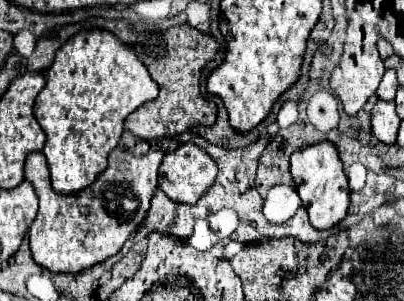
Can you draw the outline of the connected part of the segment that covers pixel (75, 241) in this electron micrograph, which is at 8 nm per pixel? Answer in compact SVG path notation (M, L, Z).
M114 148L108 156L108 170L102 172L92 186L76 194L56 194L50 184L44 154L30 154L26 158L24 174L40 200L38 216L28 232L34 260L54 274L68 274L96 266L120 252L150 208L150 200L158 188L158 168L162 158L162 150L136 156L124 148Z

